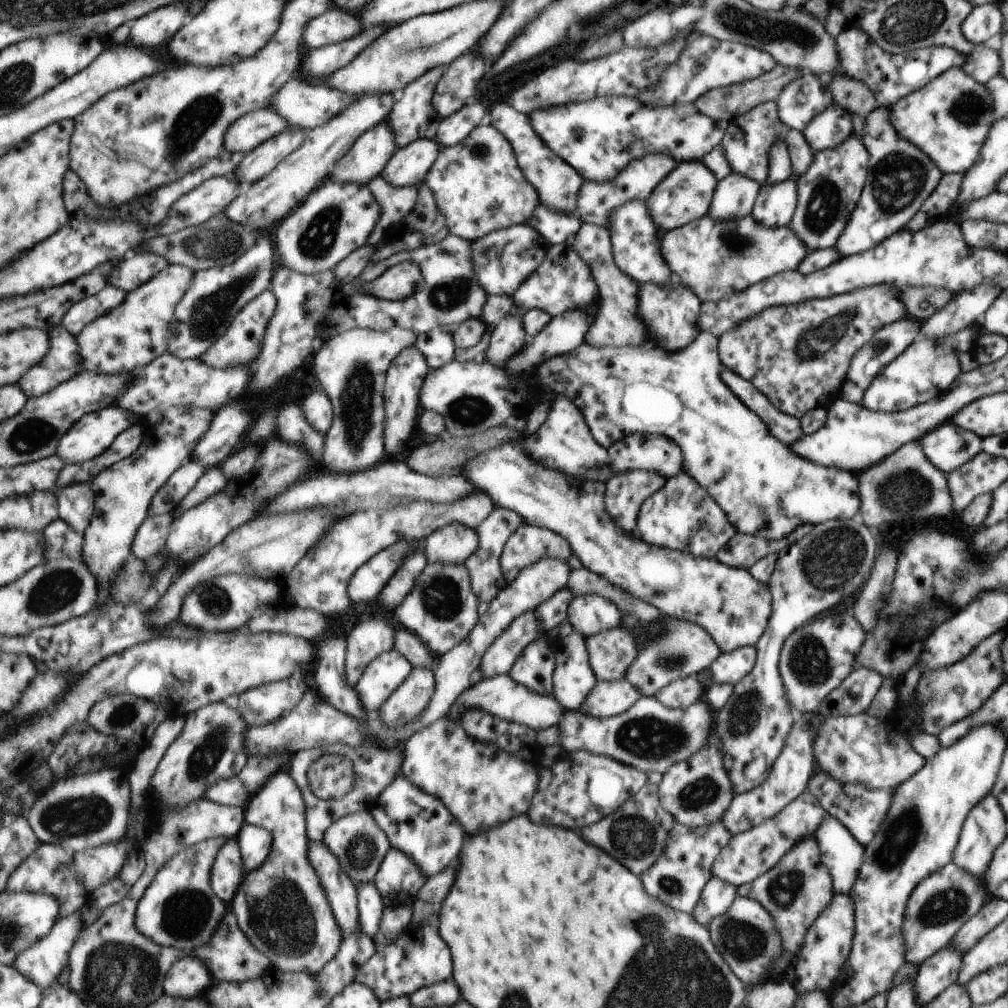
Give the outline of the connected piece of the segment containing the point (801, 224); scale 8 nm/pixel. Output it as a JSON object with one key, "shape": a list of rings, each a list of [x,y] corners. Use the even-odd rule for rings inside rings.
{"shape":[[[854,131],[844,143],[816,151],[814,156],[815,160],[807,173],[795,180],[798,191],[797,205],[789,226],[810,251],[832,248],[838,244],[848,219],[856,208],[861,190],[866,185],[870,158],[863,140],[861,141]]]}

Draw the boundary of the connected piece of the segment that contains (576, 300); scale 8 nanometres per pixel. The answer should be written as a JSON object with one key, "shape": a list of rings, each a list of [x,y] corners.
{"shape":[[[568,240],[562,244],[551,245],[544,262],[534,274],[511,296],[520,309],[543,310],[551,317],[560,316],[568,310],[586,310],[598,304],[599,287],[595,282],[587,262],[576,252],[574,242]]]}

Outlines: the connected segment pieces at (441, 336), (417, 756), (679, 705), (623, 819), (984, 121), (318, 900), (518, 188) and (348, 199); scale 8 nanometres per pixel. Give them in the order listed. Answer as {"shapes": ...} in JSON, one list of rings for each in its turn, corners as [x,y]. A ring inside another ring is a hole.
{"shapes":[[[[436,326],[428,333],[420,333],[416,338],[415,347],[422,351],[433,369],[442,368],[454,361],[455,329],[455,326]]],[[[445,715],[401,743],[402,776],[407,776],[420,790],[428,790],[441,799],[448,810],[464,822],[468,834],[506,822],[508,816],[528,812],[539,790],[543,767],[529,765],[492,744],[470,738],[460,723]]],[[[691,675],[664,686],[654,697],[668,709],[688,709],[692,704],[702,700],[704,690],[697,676]]],[[[648,783],[632,799],[624,802],[620,809],[610,814],[596,826],[588,826],[584,830],[584,838],[590,842],[596,842],[602,850],[608,850],[612,858],[616,858],[620,864],[628,866],[628,870],[634,870],[636,874],[649,872],[652,864],[664,854],[664,848],[668,846],[668,834],[672,834],[672,826],[676,826],[676,818],[670,814],[659,798],[659,786]]],[[[962,67],[949,69],[921,90],[888,108],[897,131],[926,151],[943,173],[967,173],[979,159],[984,142],[996,122],[989,88]]],[[[280,771],[276,776],[272,776],[268,786],[259,791],[251,800],[246,810],[246,824],[271,830],[275,835],[275,849],[262,868],[248,873],[241,894],[236,896],[236,900],[231,904],[231,910],[235,911],[241,927],[254,942],[254,946],[267,954],[278,968],[284,970],[282,956],[292,956],[296,960],[290,960],[288,970],[320,974],[320,971],[338,956],[346,934],[343,926],[340,926],[339,919],[336,918],[322,878],[310,859],[311,839],[309,838],[307,810],[307,799],[290,771]]],[[[488,121],[484,126],[475,128],[474,132],[458,146],[444,148],[436,158],[424,183],[431,188],[438,210],[447,220],[449,232],[472,242],[487,237],[496,230],[506,230],[514,224],[530,224],[536,206],[542,201],[539,191],[528,182],[523,169],[519,166],[518,156],[507,136]]],[[[328,179],[280,224],[275,235],[280,260],[278,266],[310,276],[334,271],[356,249],[366,244],[376,222],[380,222],[380,206],[367,184],[344,184]]]]}

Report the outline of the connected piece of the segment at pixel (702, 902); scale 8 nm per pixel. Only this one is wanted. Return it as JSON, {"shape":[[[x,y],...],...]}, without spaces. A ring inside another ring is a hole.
{"shape":[[[710,878],[700,894],[693,915],[704,927],[708,927],[713,918],[728,912],[736,897],[737,888],[734,884],[728,884],[720,878]]]}

